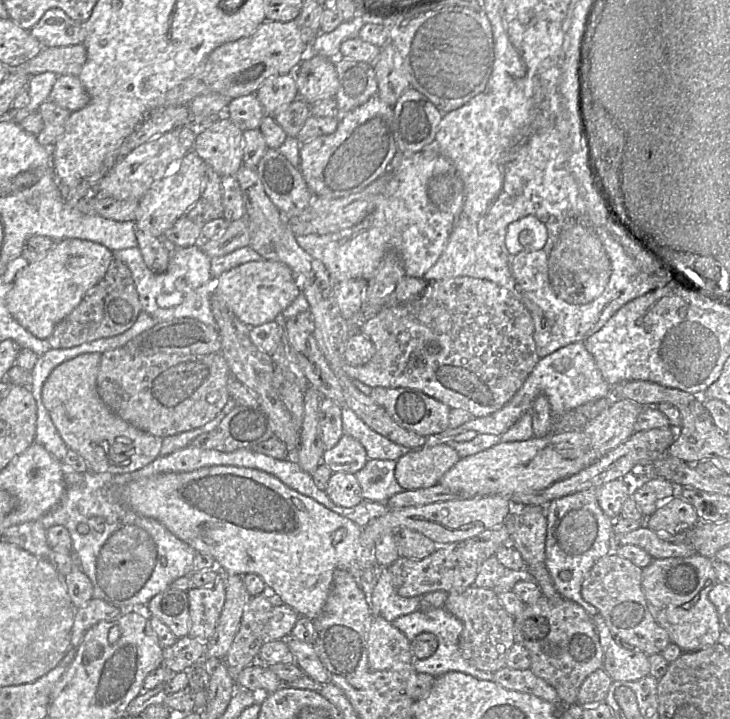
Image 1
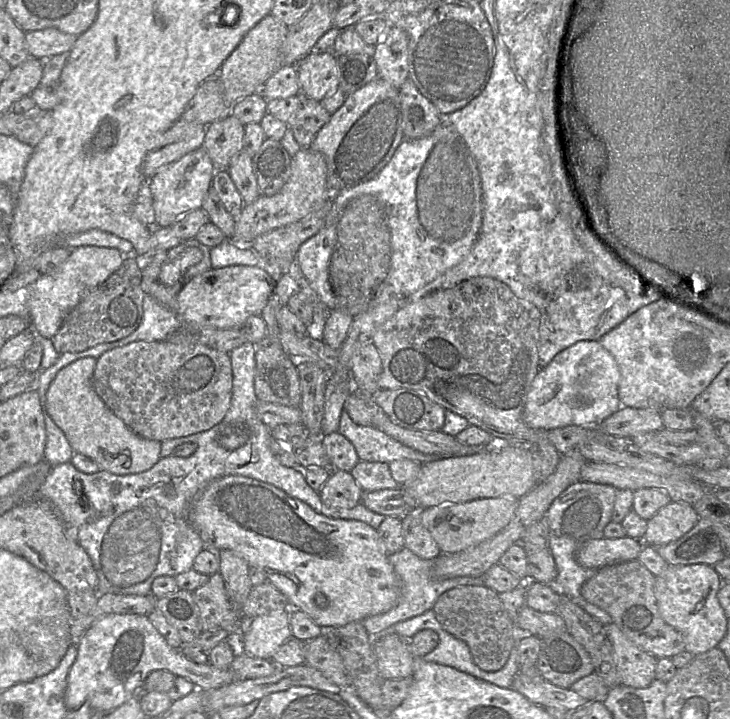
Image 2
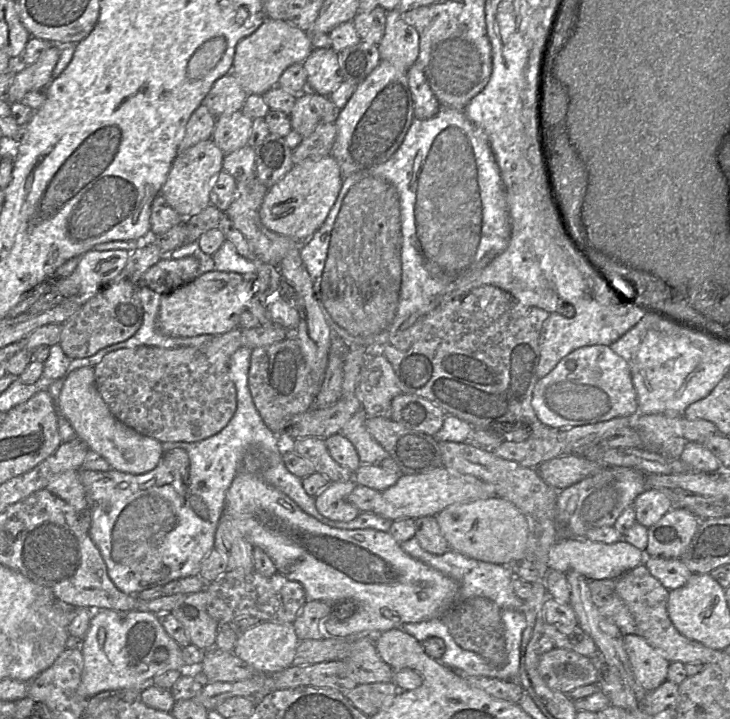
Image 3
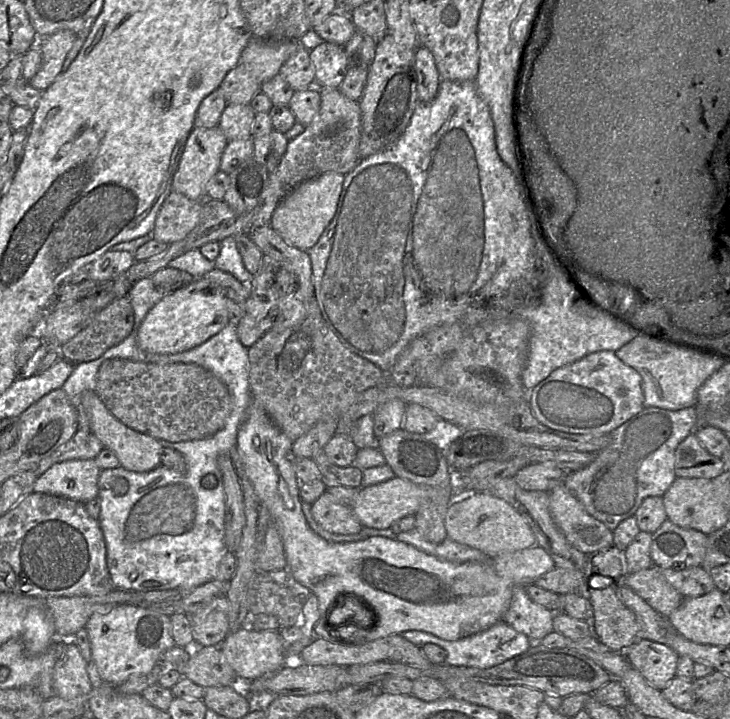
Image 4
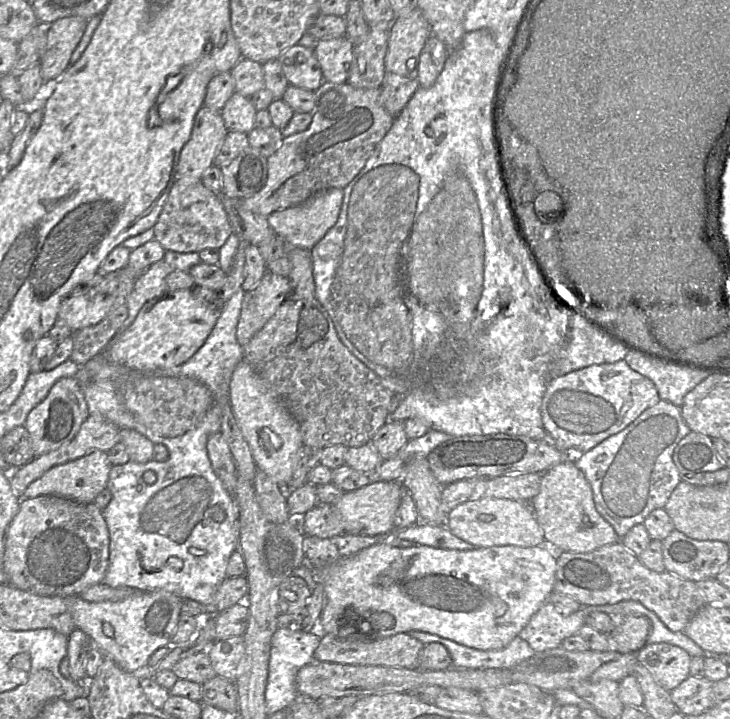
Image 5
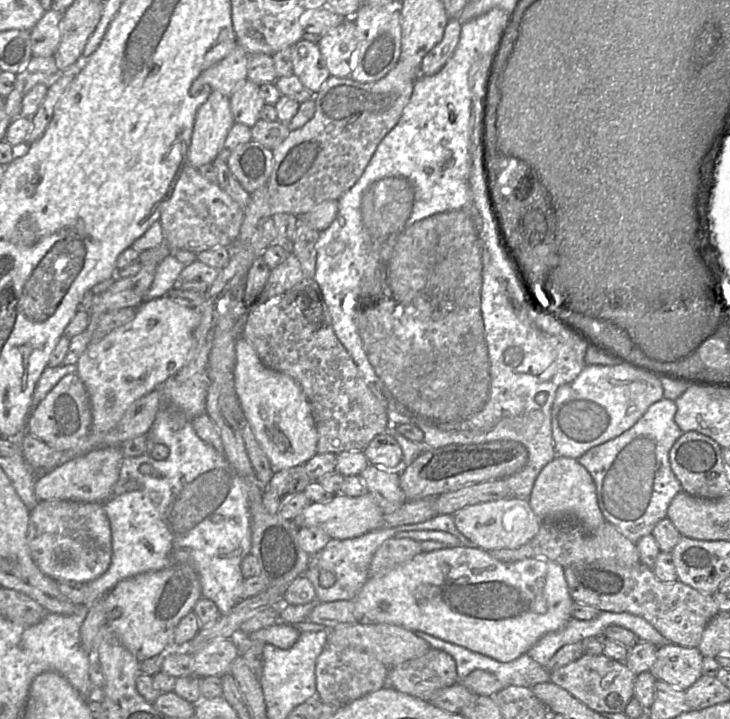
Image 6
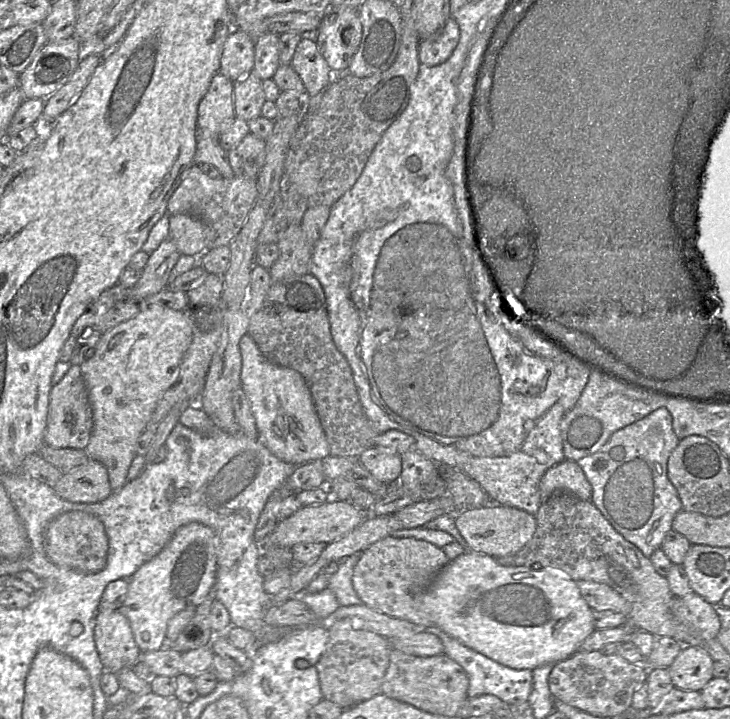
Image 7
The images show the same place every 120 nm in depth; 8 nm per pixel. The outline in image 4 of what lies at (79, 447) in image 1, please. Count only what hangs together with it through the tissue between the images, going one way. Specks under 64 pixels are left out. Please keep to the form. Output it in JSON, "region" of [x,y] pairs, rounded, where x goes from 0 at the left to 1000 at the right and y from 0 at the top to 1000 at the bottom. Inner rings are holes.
{"region":[[[116,542],[110,551],[110,561],[119,576],[123,598],[138,613],[142,623],[156,629],[166,650],[184,656],[199,656],[221,645],[223,620],[218,612],[163,586],[147,569],[130,542]]]}

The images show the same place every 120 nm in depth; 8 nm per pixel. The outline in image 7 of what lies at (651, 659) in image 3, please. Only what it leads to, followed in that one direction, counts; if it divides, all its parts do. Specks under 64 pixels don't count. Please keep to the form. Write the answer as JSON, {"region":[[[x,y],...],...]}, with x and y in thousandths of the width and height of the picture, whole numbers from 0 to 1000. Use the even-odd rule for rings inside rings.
{"region":[[[936,898],[916,932],[923,955],[934,960],[960,961],[978,943],[978,918],[964,903]]]}

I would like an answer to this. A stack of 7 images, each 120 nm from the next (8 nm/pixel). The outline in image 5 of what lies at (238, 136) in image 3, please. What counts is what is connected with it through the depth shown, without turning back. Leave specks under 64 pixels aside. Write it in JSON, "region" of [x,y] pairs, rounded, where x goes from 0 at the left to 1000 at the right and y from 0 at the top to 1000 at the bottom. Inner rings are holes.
{"region":[[[322,128],[303,153],[312,181],[341,186],[349,178],[352,153],[344,138]]]}

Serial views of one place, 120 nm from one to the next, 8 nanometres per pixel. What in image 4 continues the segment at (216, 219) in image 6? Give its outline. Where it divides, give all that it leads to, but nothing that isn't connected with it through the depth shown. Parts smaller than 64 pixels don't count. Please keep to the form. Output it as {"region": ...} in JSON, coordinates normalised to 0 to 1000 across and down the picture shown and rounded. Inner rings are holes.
{"region":[[[234,266],[223,281],[208,321],[210,332],[236,339],[252,332],[271,312],[277,291],[277,278],[262,278],[248,268]]]}

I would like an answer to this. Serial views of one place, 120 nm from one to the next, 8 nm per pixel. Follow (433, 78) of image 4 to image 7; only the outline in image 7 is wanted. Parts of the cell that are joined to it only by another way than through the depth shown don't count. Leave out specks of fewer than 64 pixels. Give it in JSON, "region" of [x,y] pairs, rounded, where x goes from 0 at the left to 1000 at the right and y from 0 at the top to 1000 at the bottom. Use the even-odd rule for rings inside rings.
{"region":[[[616,22],[596,53],[575,57],[574,86],[585,92],[610,86],[625,67],[629,51],[629,36],[621,22]]]}

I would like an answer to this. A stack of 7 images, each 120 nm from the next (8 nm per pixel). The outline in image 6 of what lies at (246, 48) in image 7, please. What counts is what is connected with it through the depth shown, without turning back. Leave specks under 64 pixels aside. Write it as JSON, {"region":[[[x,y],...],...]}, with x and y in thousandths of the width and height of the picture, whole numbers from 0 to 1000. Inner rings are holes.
{"region":[[[325,60],[316,74],[277,102],[279,114],[315,136],[325,121],[338,110],[340,72]]]}

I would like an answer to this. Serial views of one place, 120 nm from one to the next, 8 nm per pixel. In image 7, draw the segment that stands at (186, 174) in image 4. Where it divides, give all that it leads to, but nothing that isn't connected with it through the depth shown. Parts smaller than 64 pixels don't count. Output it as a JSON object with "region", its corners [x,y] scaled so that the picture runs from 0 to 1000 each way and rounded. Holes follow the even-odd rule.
{"region":[[[297,100],[271,146],[270,179],[284,179],[300,189],[322,163],[321,114]]]}

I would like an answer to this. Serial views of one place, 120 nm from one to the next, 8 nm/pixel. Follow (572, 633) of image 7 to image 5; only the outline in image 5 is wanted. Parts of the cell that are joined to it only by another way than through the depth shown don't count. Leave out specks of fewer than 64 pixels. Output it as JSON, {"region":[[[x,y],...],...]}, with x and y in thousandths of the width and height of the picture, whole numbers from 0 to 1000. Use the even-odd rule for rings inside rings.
{"region":[[[525,751],[514,758],[510,758],[501,764],[497,764],[496,766],[490,768],[489,771],[484,773],[466,777],[434,797],[434,808],[440,809],[444,818],[444,823],[445,823],[445,841],[444,841],[442,851],[437,861],[436,878],[441,885],[449,880],[462,882],[467,861],[470,861],[470,858],[477,851],[477,848],[482,846],[485,847],[486,857],[490,857],[492,860],[482,858],[477,862],[473,862],[473,865],[481,864],[481,866],[484,868],[497,868],[497,869],[508,872],[505,873],[504,880],[514,882],[511,883],[514,885],[514,887],[533,886],[533,885],[537,885],[545,880],[559,880],[562,878],[578,878],[578,879],[596,882],[596,883],[600,883],[611,889],[616,889],[632,897],[651,901],[655,904],[684,904],[684,903],[692,901],[707,885],[711,885],[712,878],[722,869],[726,860],[738,848],[738,846],[742,841],[745,841],[749,837],[751,830],[759,822],[758,815],[760,809],[760,797],[762,797],[762,771],[752,758],[736,759],[736,761],[712,761],[712,759],[705,759],[705,758],[677,759],[677,761],[651,761],[647,765],[630,766],[630,765],[612,765],[612,764],[604,764],[604,762],[595,762],[595,761],[588,761],[582,758],[567,758],[563,761],[545,761],[545,759],[536,757],[533,752]]]}

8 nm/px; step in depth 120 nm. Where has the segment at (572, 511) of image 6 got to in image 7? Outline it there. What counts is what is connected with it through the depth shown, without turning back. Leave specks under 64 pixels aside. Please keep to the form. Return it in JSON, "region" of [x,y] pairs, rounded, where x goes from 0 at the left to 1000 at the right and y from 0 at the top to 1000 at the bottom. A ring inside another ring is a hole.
{"region":[[[778,638],[752,651],[738,670],[742,698],[766,684],[810,695],[811,677],[790,643]]]}

